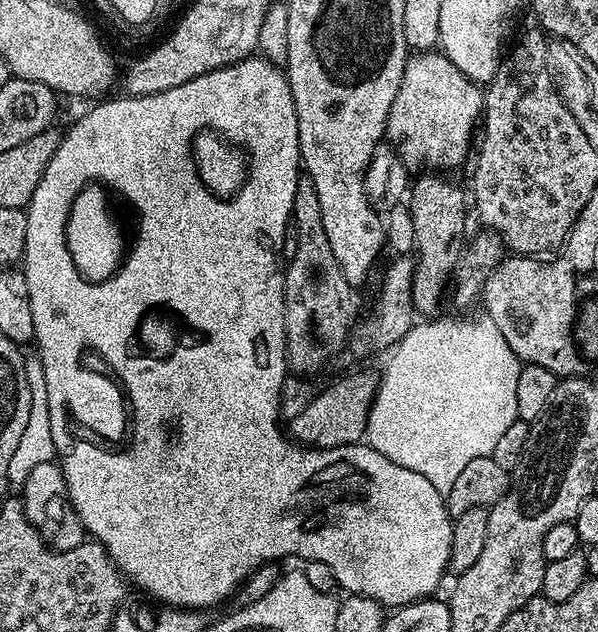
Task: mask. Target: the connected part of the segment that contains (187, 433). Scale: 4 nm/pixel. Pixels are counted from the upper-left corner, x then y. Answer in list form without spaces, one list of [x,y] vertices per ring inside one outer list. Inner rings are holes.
[[[250,57],[233,63],[229,67],[221,67],[218,71],[203,73],[203,77],[195,77],[187,81],[187,85],[175,85],[175,89],[167,89],[163,93],[154,95],[134,95],[124,97],[125,99],[106,98],[98,107],[93,107],[73,128],[67,130],[61,136],[59,149],[55,149],[55,157],[47,165],[35,193],[31,197],[29,206],[25,211],[27,217],[27,241],[25,242],[25,253],[23,256],[23,270],[27,289],[31,297],[31,317],[35,321],[35,340],[36,354],[41,357],[43,365],[43,377],[47,381],[47,409],[49,410],[49,421],[51,423],[51,441],[56,458],[61,465],[61,472],[67,485],[67,493],[75,513],[81,518],[86,532],[96,542],[102,543],[105,552],[113,559],[113,564],[122,573],[122,576],[130,584],[133,583],[141,591],[146,591],[150,595],[150,600],[160,601],[170,607],[184,607],[186,609],[210,609],[216,603],[221,603],[229,594],[236,592],[241,584],[259,570],[265,563],[277,563],[281,559],[289,559],[292,555],[298,555],[301,561],[314,559],[323,561],[331,565],[331,573],[335,573],[335,581],[340,590],[345,590],[349,595],[362,595],[371,597],[376,603],[381,604],[385,609],[396,609],[405,607],[409,603],[414,603],[416,599],[428,599],[434,594],[433,591],[441,583],[441,578],[449,571],[449,558],[451,557],[451,533],[453,532],[453,519],[449,511],[445,508],[445,495],[423,473],[415,473],[415,469],[403,469],[403,465],[395,465],[395,461],[387,461],[383,453],[379,453],[374,447],[366,445],[364,442],[352,443],[351,445],[339,445],[338,447],[307,447],[294,441],[283,430],[283,420],[281,417],[281,396],[287,387],[285,375],[289,371],[289,357],[285,349],[285,272],[283,270],[283,241],[285,232],[290,230],[293,217],[293,202],[295,201],[295,189],[303,177],[301,165],[301,154],[299,153],[299,125],[295,117],[295,105],[291,97],[291,89],[286,72],[264,57]],[[81,179],[109,179],[113,187],[121,187],[137,207],[141,207],[141,243],[137,243],[137,255],[129,259],[129,267],[113,279],[113,283],[105,283],[105,287],[81,287],[77,283],[77,275],[73,275],[73,263],[65,263],[65,243],[61,243],[61,227],[65,227],[65,207],[69,207],[69,199],[73,199],[73,191],[81,187]]]

